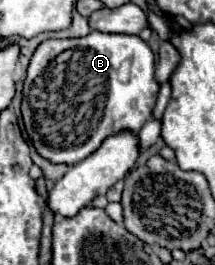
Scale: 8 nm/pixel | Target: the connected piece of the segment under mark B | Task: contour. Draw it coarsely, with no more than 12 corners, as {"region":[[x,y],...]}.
{"region":[[136,34],[42,42],[22,118],[76,164],[156,106]]}

